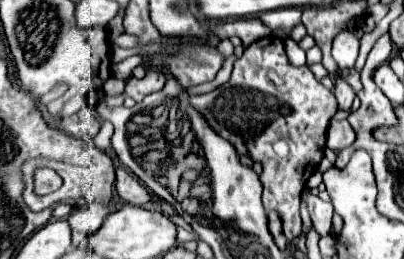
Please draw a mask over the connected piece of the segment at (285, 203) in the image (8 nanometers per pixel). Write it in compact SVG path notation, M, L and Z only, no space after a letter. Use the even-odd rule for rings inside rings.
M268 35L244 49L242 57L234 63L228 83L206 95L190 97L190 103L236 147L238 153L248 153L254 161L262 163L262 203L266 211L276 209L280 213L288 243L298 239L302 233L302 191L308 177L324 157L326 129L338 111L334 93L318 83L306 65L290 65L284 53L284 41L276 35ZM270 71L282 79L282 85L276 85L268 77Z

